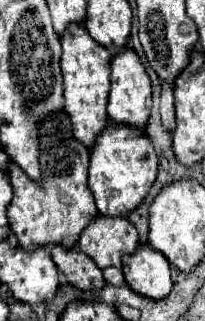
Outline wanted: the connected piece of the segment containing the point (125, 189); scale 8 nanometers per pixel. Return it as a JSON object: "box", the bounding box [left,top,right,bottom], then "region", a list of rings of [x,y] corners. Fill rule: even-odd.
{"box":[89,122,157,218],"region":[[[109,122],[109,126],[97,138],[95,148],[91,150],[89,164],[89,188],[95,196],[99,212],[109,218],[125,218],[129,212],[139,208],[155,184],[157,166],[157,154],[145,134],[139,134],[129,126]]]}

